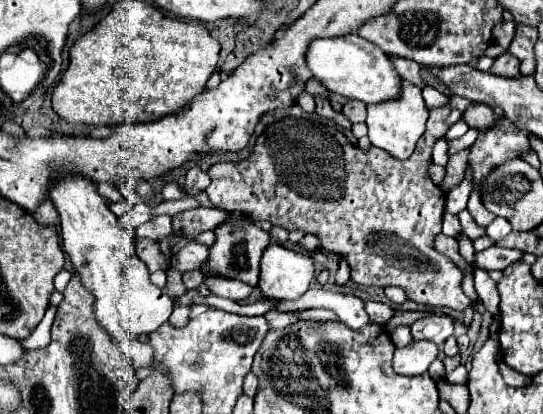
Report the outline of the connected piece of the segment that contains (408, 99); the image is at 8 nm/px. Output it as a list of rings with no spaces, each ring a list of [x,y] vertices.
[[[402,80],[402,82],[404,82],[404,94],[396,102],[368,106],[368,118],[366,118],[370,144],[376,148],[382,148],[396,160],[406,160],[414,152],[414,146],[416,146],[418,138],[424,134],[426,120],[428,120],[428,110],[424,106],[422,90],[406,80]]]

